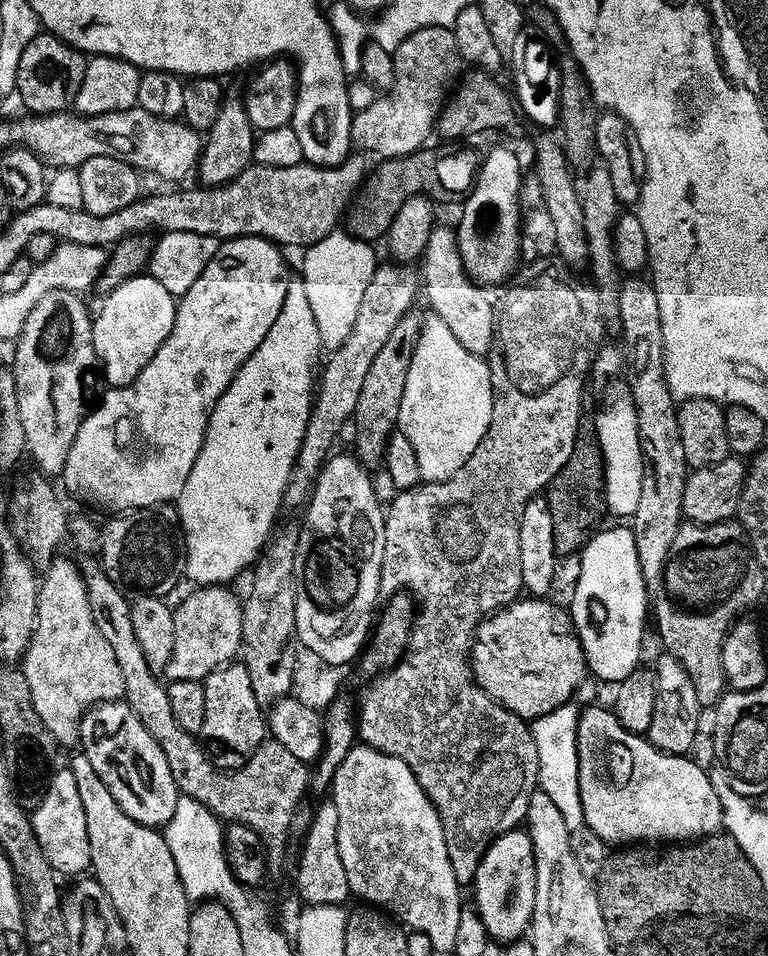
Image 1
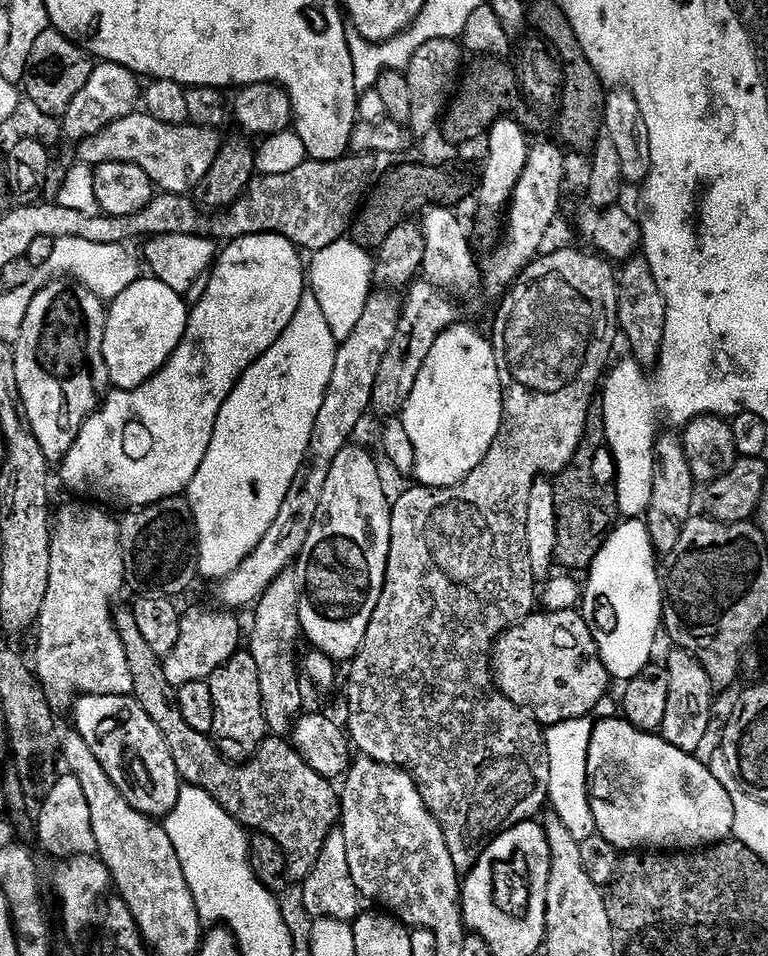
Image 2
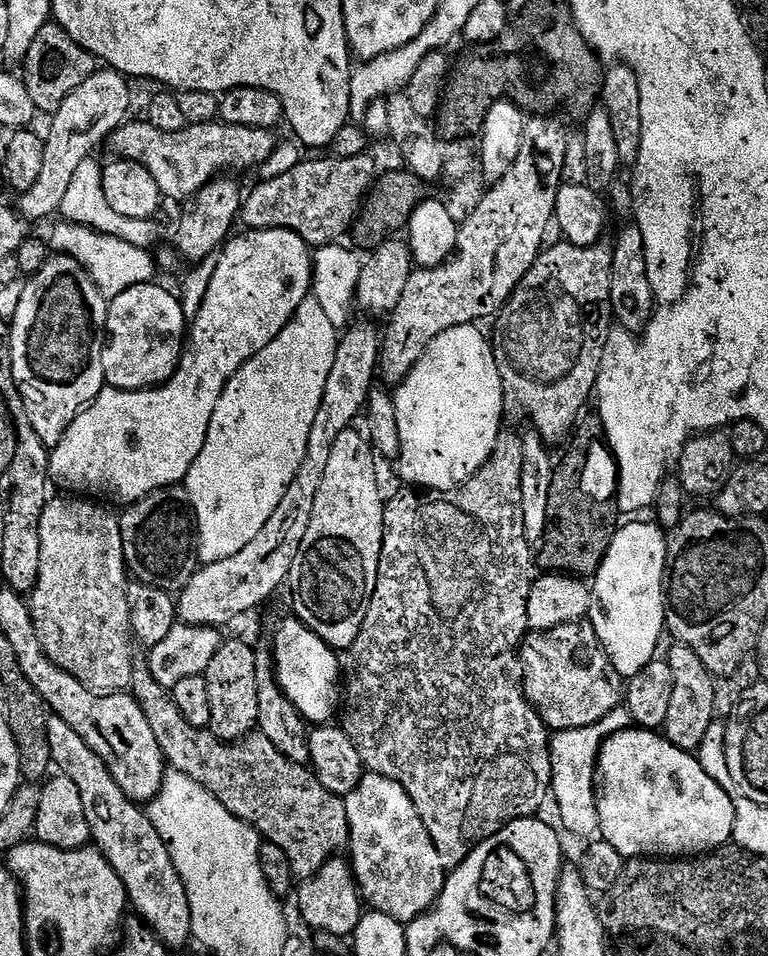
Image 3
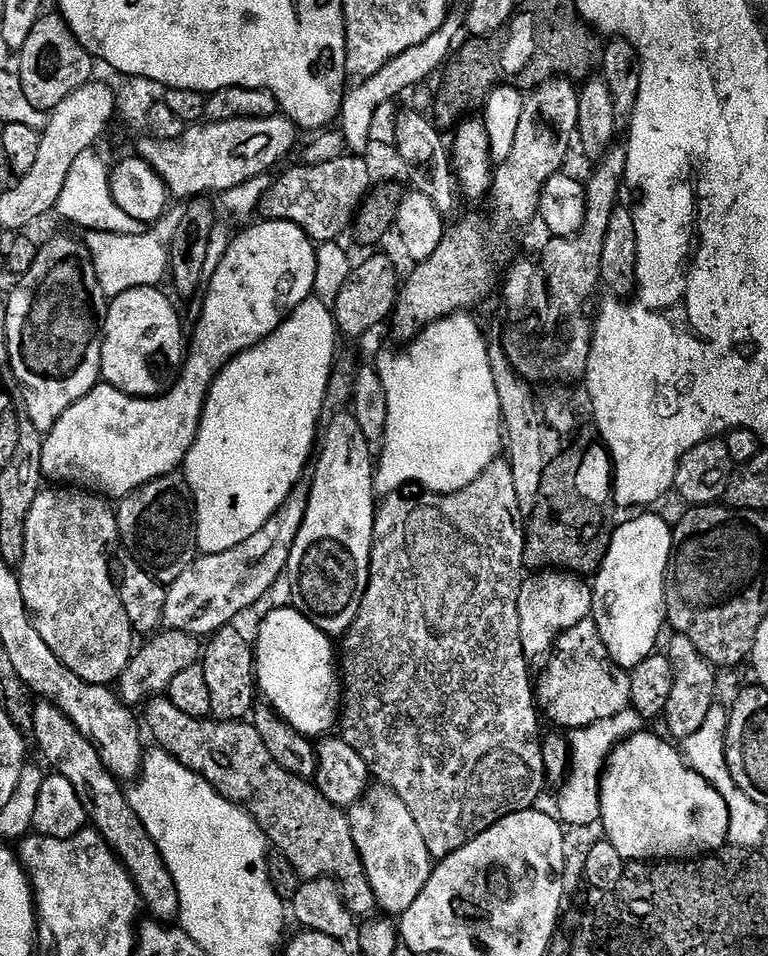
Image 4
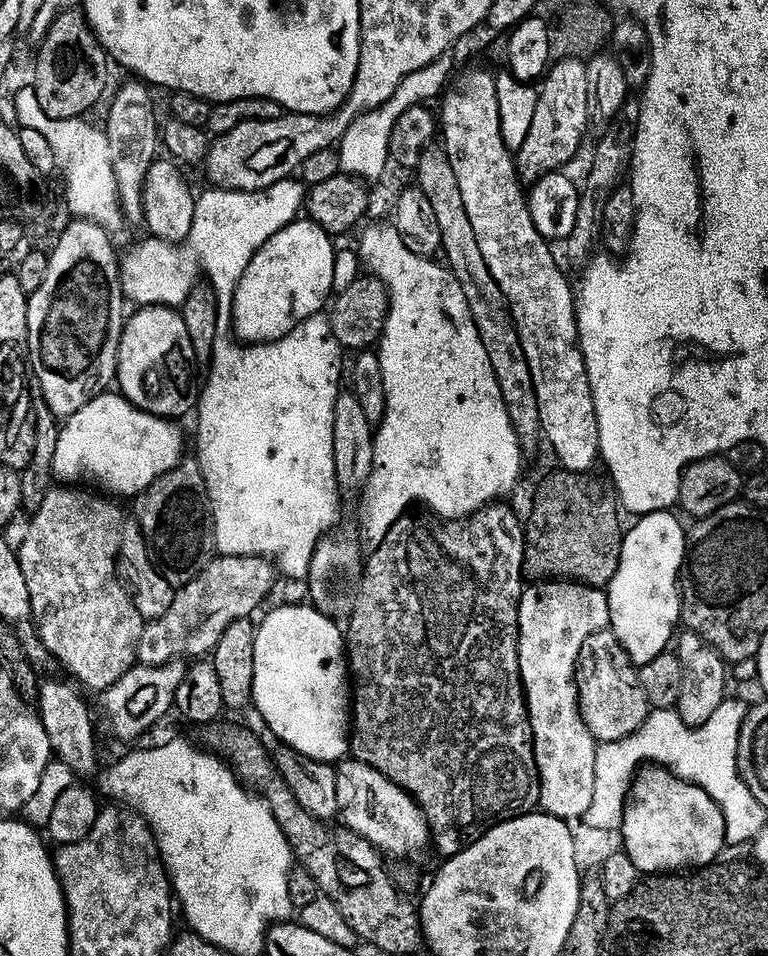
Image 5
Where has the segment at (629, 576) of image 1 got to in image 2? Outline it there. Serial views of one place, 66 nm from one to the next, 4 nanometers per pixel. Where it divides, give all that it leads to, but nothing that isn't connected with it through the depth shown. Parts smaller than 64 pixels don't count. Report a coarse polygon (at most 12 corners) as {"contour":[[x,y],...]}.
{"contour":[[643,522],[604,538],[582,615],[613,681],[653,663],[666,607]]}

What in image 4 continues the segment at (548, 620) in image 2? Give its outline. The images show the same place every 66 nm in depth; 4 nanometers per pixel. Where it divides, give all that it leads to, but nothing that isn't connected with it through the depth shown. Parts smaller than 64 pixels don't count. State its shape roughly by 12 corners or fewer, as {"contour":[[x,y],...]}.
{"contour":[[595,619],[555,643],[538,696],[566,730],[631,705]]}

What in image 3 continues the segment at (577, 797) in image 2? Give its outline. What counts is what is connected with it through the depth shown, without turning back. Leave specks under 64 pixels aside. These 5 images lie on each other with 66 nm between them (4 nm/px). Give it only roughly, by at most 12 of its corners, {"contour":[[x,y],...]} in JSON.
{"contour":[[625,705],[549,741],[561,824],[599,831],[596,762],[602,744],[631,727]]}

